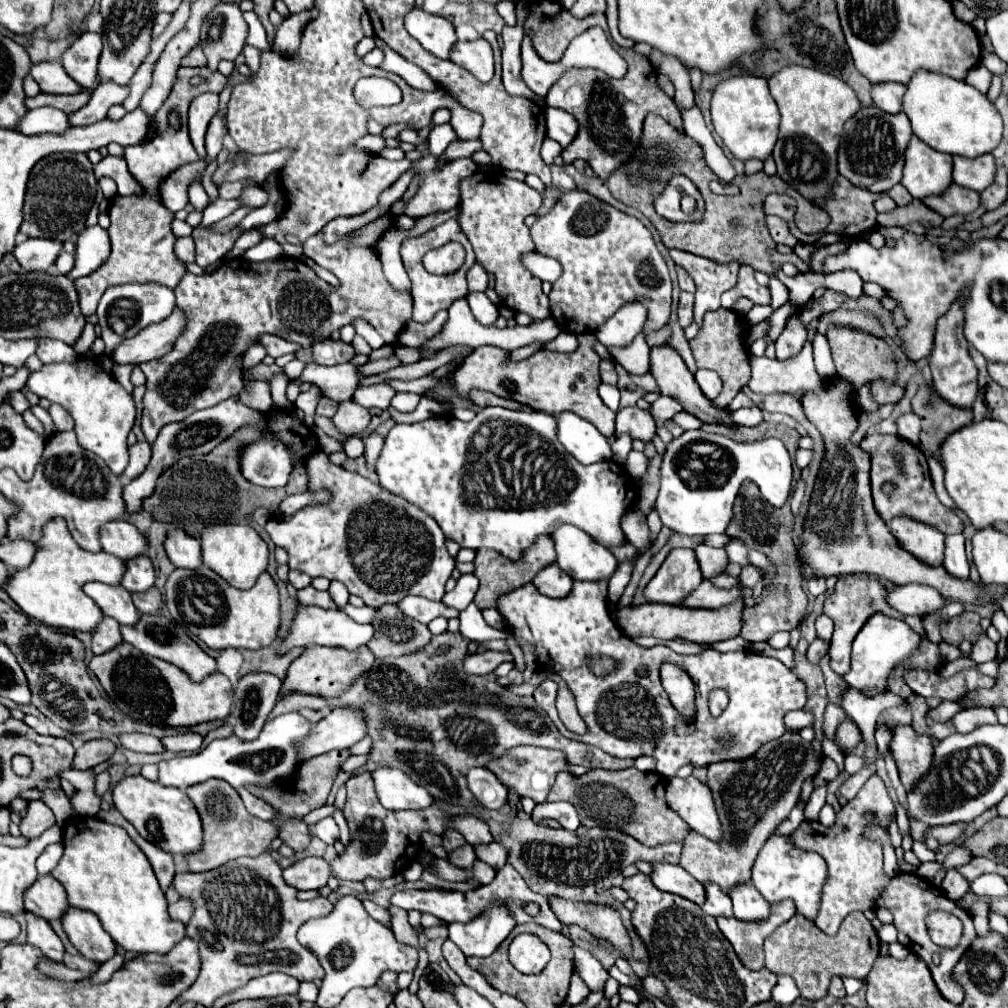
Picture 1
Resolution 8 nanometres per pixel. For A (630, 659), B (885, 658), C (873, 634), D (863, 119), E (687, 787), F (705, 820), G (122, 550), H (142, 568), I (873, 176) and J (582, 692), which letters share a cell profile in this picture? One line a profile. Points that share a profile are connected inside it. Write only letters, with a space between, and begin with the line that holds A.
A J
B C
D I
E F
G
H

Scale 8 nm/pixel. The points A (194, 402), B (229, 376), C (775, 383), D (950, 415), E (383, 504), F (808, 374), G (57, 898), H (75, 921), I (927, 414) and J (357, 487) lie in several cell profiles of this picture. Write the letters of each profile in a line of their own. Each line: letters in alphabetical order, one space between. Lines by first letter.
A B
C F
D I
E J
G
H

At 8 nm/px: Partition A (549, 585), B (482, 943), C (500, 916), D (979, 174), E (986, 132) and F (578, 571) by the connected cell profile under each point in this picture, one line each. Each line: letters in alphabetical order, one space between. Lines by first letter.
A
B C
D
E
F

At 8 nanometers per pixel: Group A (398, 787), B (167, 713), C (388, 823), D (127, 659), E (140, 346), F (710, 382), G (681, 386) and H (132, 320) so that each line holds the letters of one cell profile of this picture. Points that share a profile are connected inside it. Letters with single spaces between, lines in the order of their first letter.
A
B D
C
E
F
G
H

